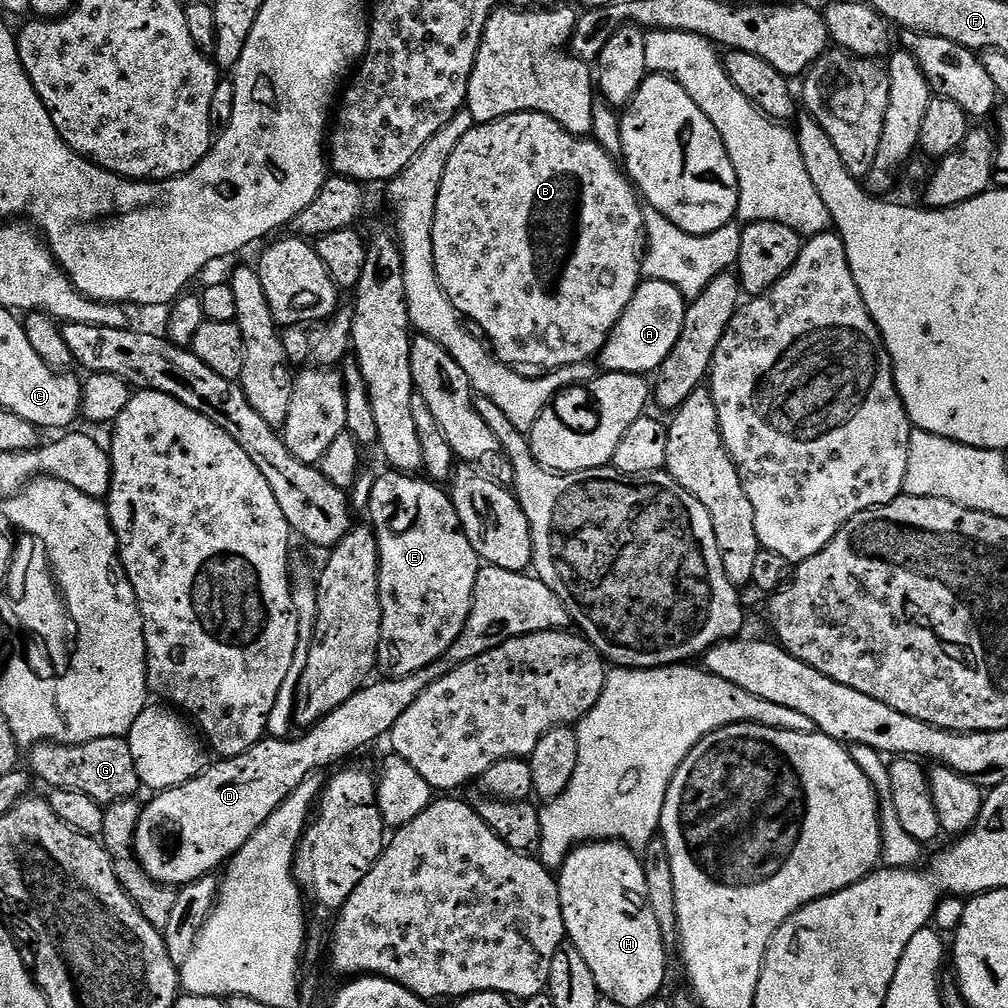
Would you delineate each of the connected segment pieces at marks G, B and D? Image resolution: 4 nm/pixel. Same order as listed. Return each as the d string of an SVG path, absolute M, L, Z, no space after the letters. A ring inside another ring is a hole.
M125 737L98 738L85 744L45 742L35 745L31 752L31 775L48 784L49 789L78 790L105 806L135 797L135 792L141 791L138 770L134 766L134 754L130 754L130 746Z
M519 112L506 118L498 118L489 124L476 124L470 134L466 134L462 142L454 146L454 154L450 154L450 162L446 162L442 186L438 190L432 223L432 241L436 277L442 290L461 317L467 318L483 333L499 359L509 366L529 364L530 367L536 368L532 370L572 368L591 356L592 359L599 357L618 318L622 318L626 306L630 306L630 298L634 298L636 287L640 285L642 253L646 248L644 208L637 189L622 171L621 165L608 156L606 150L594 139L570 134L561 124L541 112Z
M489 566L481 567L474 586L470 618L466 618L462 634L458 634L454 646L450 646L450 650L442 659L435 660L433 664L418 670L412 676L403 676L401 680L380 678L377 684L365 683L349 700L342 702L342 706L335 708L328 716L323 716L317 724L311 725L305 731L308 733L297 740L260 739L256 745L238 757L217 759L213 768L212 765L205 767L200 775L183 784L181 788L168 788L165 792L155 793L151 797L152 801L148 805L145 803L140 813L140 821L136 827L135 859L140 867L146 870L146 874L150 874L150 878L154 878L159 884L183 886L200 880L203 876L213 875L219 864L220 867L227 865L236 852L246 846L254 830L258 830L258 826L262 826L262 822L266 822L266 818L270 818L270 814L278 810L278 806L287 796L294 794L294 790L302 786L306 777L313 775L317 770L324 770L320 768L328 768L331 764L354 755L359 748L374 743L379 736L387 737L394 722L398 722L398 718L402 718L402 714L410 710L410 706L414 706L416 699L435 680L516 636L564 630L571 624L572 616L558 598L558 594L554 594L554 590L550 590L550 586L543 584L535 575Z

